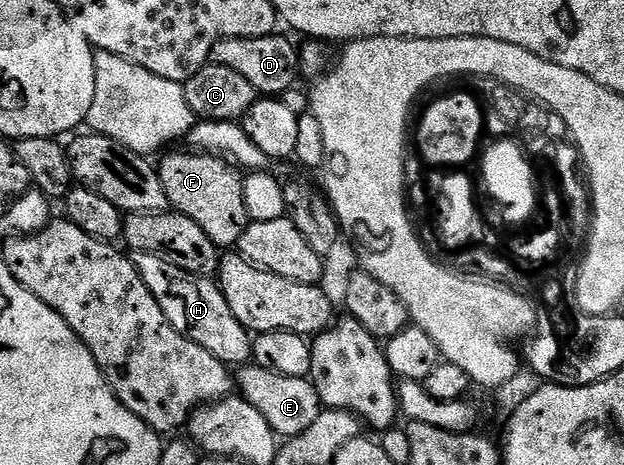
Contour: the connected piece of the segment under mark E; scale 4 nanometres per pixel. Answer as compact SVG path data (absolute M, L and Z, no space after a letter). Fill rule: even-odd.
M252 362L236 369L235 388L244 400L259 410L259 414L263 414L263 418L267 418L267 426L271 426L271 430L281 438L303 434L303 430L310 428L323 410L312 380L287 378L287 374L275 374L275 370L267 370Z

